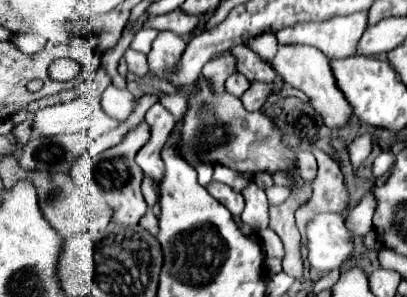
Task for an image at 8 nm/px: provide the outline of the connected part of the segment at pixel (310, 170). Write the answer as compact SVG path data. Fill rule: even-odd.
M298 153L298 163L296 171L302 175L305 180L313 180L317 175L317 162L312 153Z

